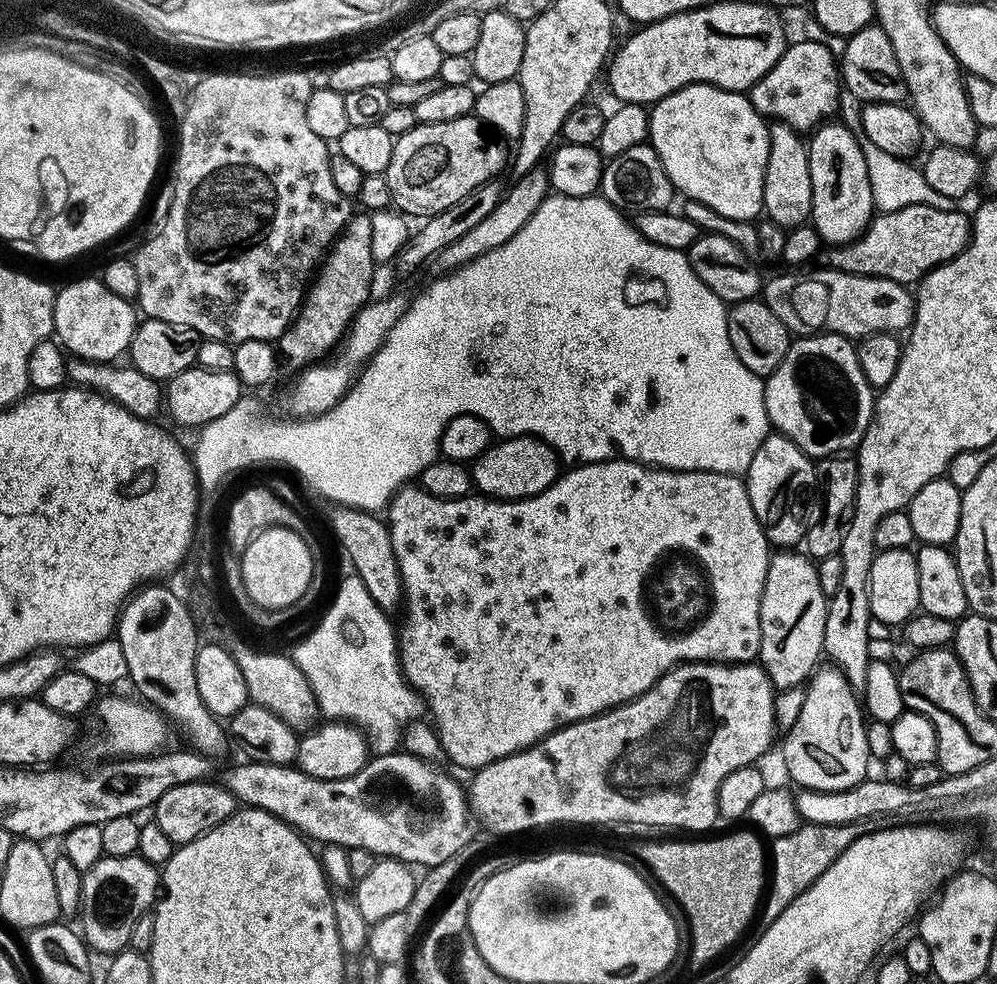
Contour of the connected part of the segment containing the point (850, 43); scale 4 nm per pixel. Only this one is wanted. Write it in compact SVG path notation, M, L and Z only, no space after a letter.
M873 22L843 41L844 57L838 60L838 71L843 87L864 104L898 104L908 95L908 87L902 78L902 66L894 55L894 46L886 38L886 30Z

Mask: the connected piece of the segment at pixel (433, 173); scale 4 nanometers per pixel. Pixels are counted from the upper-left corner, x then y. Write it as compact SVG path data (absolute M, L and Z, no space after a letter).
M475 115L454 118L454 122L417 124L406 134L395 137L395 141L394 154L390 154L390 166L383 176L390 186L392 204L409 218L427 218L446 210L446 206L454 206L454 202L466 198L470 190L495 181L504 163L510 160L509 149L508 152L504 149L505 141L489 134Z

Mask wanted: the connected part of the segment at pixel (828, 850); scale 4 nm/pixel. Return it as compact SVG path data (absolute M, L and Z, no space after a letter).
M805 823L785 836L779 836L770 848L770 881L758 918L759 925L769 926L786 908L805 891L841 852L856 840L859 829L855 825L828 825Z

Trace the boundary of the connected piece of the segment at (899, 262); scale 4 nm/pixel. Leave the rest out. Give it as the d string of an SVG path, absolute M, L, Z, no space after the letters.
M906 206L902 210L894 210L893 212L880 212L879 214L873 215L872 221L868 223L868 228L864 231L857 240L851 240L849 244L842 244L831 249L832 252L828 256L827 263L831 267L835 268L837 272L849 272L850 274L858 274L859 276L877 276L878 278L886 278L887 280L893 280L899 284L905 286L915 285L917 282L923 280L924 275L927 272L933 272L938 266L942 266L950 262L954 257L962 254L964 248L968 245L968 239L972 237L972 222L971 219L966 215L963 216L955 207L950 210L938 210L934 206Z

